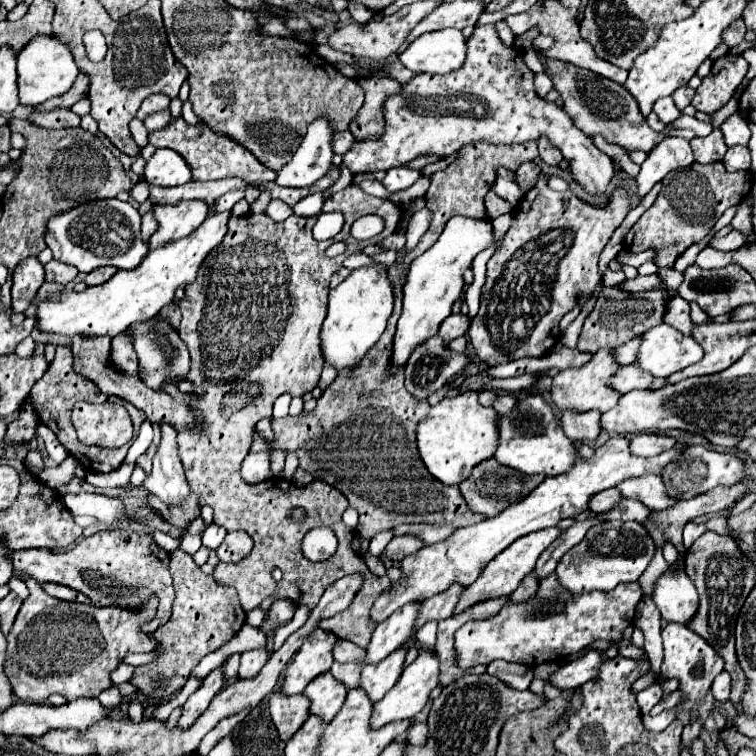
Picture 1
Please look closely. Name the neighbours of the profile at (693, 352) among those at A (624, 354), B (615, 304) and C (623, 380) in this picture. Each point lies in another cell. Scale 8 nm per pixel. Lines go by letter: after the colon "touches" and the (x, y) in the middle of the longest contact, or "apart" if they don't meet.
A: touches (637, 349)
B: touches (652, 327)
C: touches (644, 369)

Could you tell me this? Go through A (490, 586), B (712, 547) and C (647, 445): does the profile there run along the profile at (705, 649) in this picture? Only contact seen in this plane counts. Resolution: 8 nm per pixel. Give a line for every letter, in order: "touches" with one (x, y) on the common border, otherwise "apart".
A: apart
B: touches (709, 643)
C: apart

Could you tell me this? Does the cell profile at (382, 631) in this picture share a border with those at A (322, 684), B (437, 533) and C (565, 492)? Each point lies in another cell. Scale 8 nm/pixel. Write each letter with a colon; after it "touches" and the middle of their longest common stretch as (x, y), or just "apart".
A: apart
B: apart
C: touches (399, 609)

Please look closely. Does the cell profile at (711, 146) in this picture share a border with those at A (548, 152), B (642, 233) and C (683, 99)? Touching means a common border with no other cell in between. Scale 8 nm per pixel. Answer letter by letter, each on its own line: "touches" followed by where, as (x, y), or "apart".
A: apart
B: touches (707, 163)
C: apart

